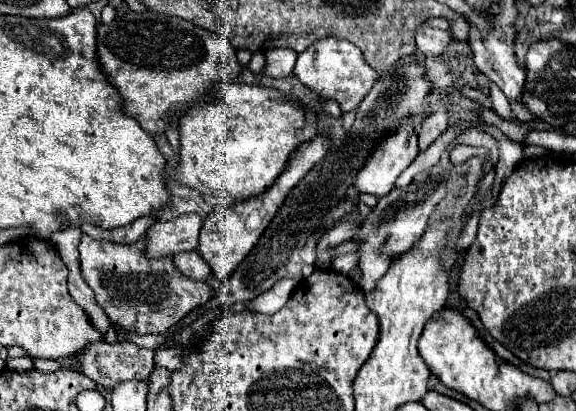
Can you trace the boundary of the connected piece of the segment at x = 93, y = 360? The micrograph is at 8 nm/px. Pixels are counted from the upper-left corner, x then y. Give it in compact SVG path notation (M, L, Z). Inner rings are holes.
M97 341L97 343L89 343L85 349L81 349L81 353L73 355L71 361L81 367L81 373L89 379L93 379L95 383L99 383L101 387L115 387L121 381L141 381L147 379L151 375L153 369L153 351L151 349L143 349L137 347L131 341L121 341L121 343L107 343L107 341Z

